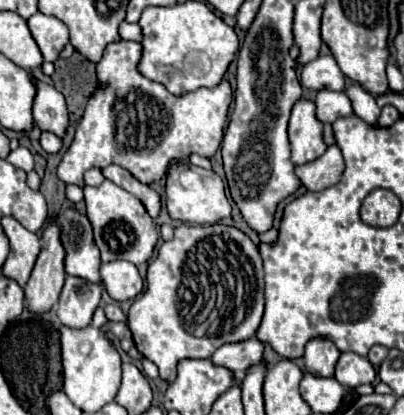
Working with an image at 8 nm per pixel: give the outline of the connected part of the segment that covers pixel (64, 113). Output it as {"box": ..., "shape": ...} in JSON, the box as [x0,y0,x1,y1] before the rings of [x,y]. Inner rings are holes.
{"box":[32,80,68,138],"shape":[[[36,80],[36,84],[38,84],[38,96],[32,108],[34,122],[38,124],[40,130],[64,138],[68,128],[68,110],[64,96],[50,84],[44,84],[40,80]]]}

